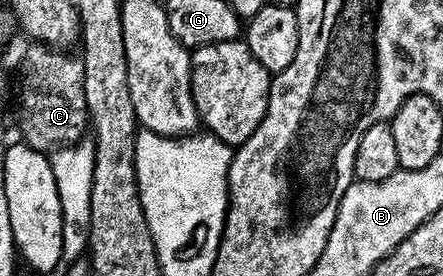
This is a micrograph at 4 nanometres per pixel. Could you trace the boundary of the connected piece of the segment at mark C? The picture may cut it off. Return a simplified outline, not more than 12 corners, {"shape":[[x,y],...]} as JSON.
{"shape":[[28,44],[22,144],[54,151],[89,129],[78,56]]}

